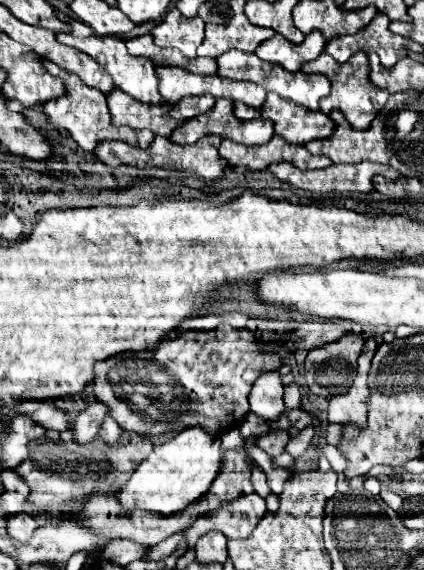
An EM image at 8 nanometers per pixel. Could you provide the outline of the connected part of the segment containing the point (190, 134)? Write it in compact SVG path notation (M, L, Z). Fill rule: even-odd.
M218 99L216 107L200 117L184 121L180 127L174 129L170 141L178 145L192 145L202 137L220 135L224 139L232 139L242 145L264 145L274 135L274 125L268 119L252 119L240 121L232 113L232 101Z

